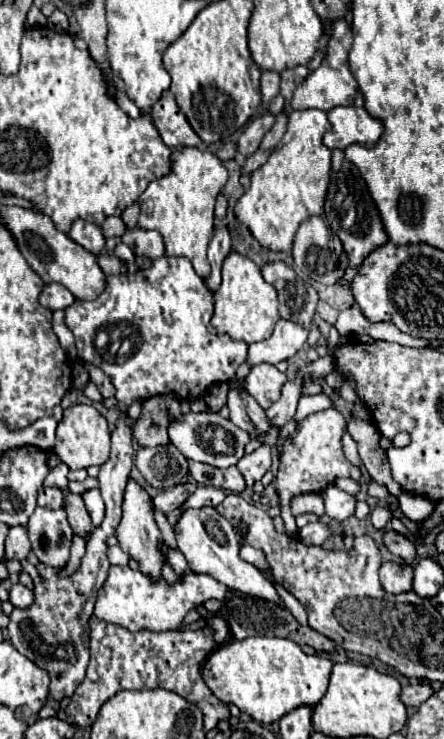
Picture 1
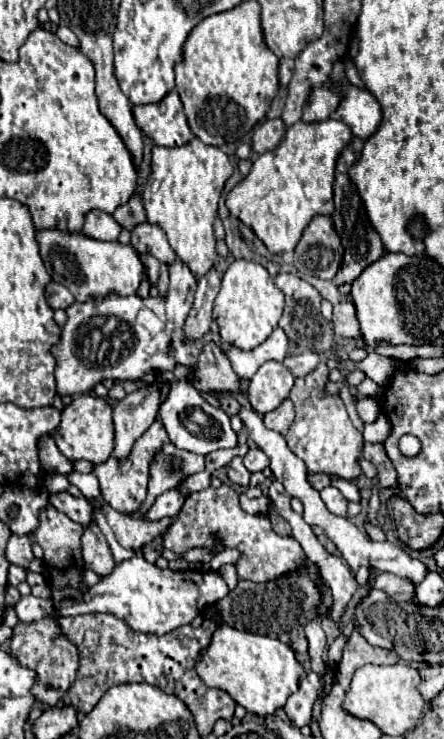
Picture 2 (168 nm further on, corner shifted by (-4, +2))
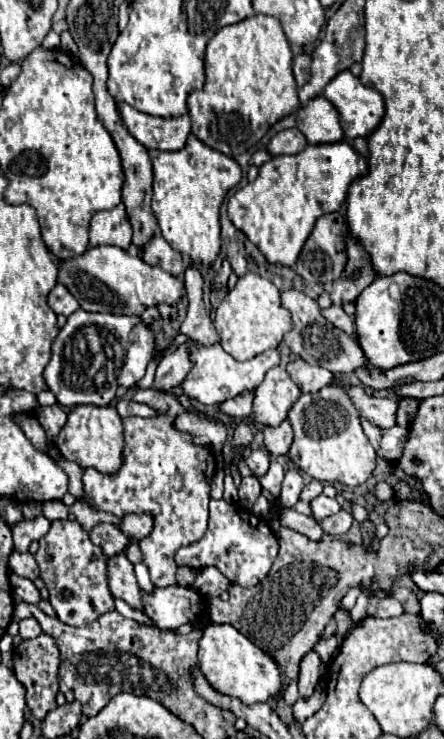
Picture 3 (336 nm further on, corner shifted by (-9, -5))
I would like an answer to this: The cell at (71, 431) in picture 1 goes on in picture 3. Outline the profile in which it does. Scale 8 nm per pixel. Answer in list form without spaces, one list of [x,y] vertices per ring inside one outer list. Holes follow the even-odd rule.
[[[78,405],[68,413],[68,421],[60,431],[56,441],[64,459],[78,463],[82,469],[94,467],[100,473],[114,473],[122,463],[122,419],[114,407],[96,407],[96,405]]]

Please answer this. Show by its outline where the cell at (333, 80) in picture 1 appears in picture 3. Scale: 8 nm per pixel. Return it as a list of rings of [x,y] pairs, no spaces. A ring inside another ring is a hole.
[[[312,99],[298,113],[298,129],[308,143],[334,143],[344,137],[340,127],[340,115],[328,99]]]

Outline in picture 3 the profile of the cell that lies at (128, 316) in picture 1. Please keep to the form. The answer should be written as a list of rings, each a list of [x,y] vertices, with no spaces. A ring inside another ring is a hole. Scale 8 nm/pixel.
[[[78,309],[68,317],[68,323],[60,329],[58,337],[52,343],[52,359],[44,369],[44,379],[48,389],[56,395],[60,405],[102,405],[112,401],[112,373],[116,385],[132,387],[136,385],[148,363],[154,357],[154,331],[138,315],[112,315],[112,313],[88,313]]]

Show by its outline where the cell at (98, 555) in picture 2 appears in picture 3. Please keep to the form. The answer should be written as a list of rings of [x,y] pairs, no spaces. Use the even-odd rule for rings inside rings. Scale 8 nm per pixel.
[[[114,555],[112,559],[108,559],[108,585],[114,597],[124,599],[134,609],[142,609],[134,567],[124,555]]]

